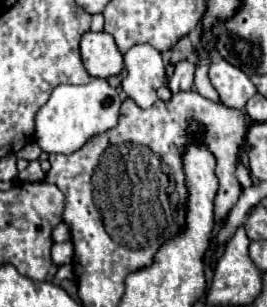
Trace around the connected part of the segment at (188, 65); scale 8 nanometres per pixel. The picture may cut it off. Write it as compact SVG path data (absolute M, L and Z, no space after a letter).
M187 60L179 62L179 64L175 66L173 76L171 76L169 82L167 82L169 90L171 90L173 94L177 94L177 92L181 92L181 90L191 90L191 88L193 88L193 74L195 74L195 64L193 64L193 62L187 62Z

